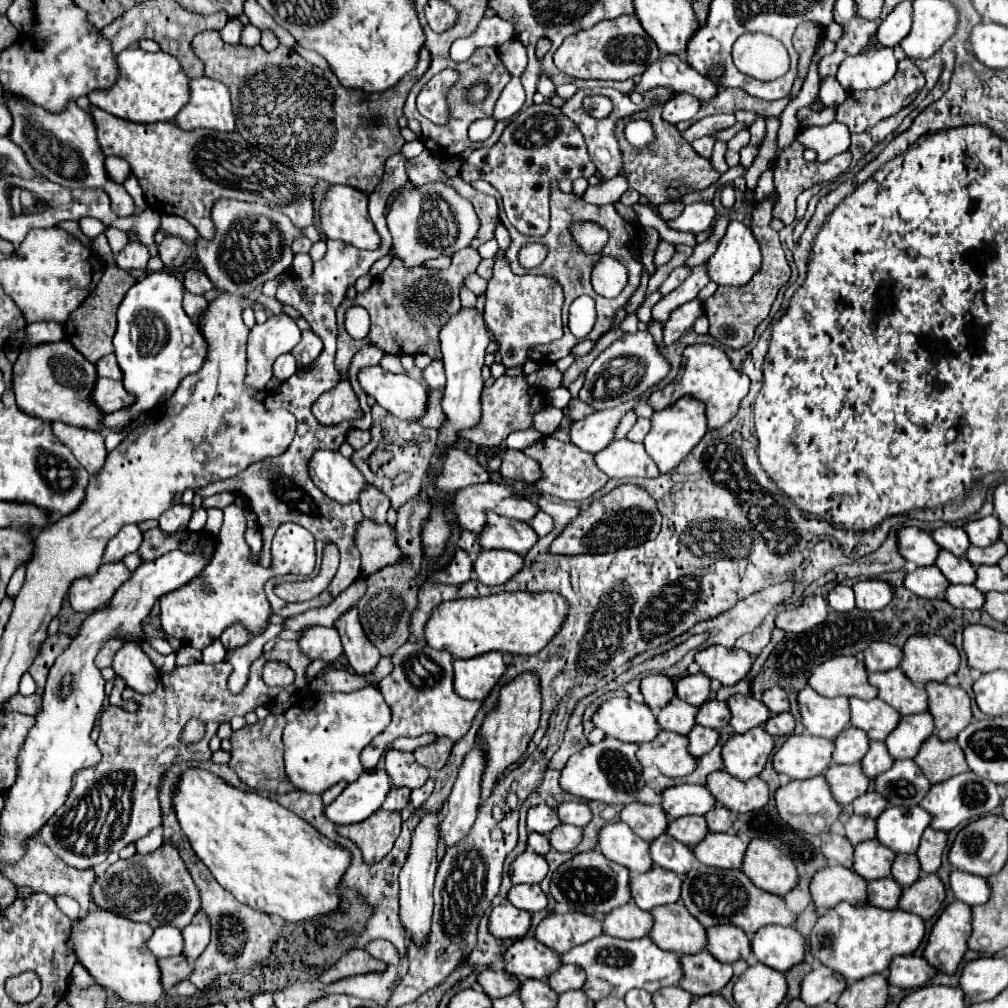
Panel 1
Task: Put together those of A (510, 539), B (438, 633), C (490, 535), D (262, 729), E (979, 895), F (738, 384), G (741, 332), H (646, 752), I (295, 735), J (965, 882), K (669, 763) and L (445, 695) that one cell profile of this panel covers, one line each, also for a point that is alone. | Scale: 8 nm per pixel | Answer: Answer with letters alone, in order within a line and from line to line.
A C
B
D
E J
F
G
H K
I
L

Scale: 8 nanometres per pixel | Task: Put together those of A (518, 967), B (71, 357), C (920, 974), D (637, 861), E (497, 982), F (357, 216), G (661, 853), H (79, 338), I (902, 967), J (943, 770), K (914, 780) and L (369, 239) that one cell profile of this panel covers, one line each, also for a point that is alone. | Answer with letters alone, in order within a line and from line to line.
A
B
C I
D
E
F L
G
H
J
K

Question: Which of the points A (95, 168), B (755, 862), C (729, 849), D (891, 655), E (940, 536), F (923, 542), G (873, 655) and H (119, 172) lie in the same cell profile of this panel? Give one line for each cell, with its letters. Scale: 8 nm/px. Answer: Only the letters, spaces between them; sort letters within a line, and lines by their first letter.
A
B
C
D G
E
F
H

